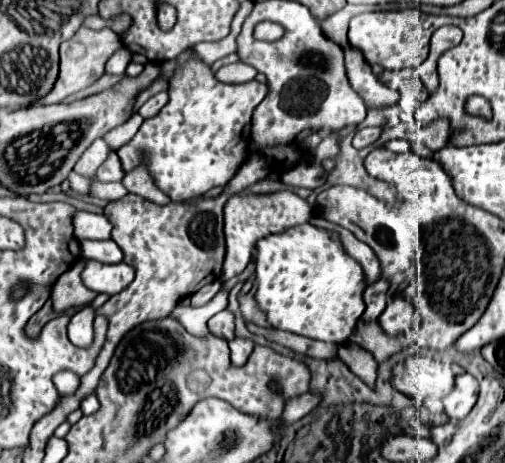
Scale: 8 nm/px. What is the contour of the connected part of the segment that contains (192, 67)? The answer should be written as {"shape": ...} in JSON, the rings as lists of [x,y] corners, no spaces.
{"shape":[[[192,53],[180,55],[178,63],[180,69],[168,89],[170,101],[156,117],[146,119],[134,139],[116,153],[126,171],[136,167],[144,153],[156,185],[172,201],[188,201],[202,197],[212,187],[226,185],[236,175],[250,143],[252,111],[266,97],[268,89],[266,83],[256,79],[238,85],[218,83]]]}

